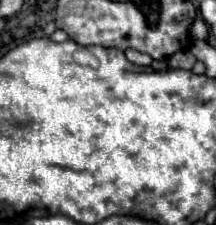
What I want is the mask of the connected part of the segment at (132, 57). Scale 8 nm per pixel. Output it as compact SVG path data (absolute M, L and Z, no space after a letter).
M126 49L124 53L126 53L126 59L128 59L130 63L144 65L144 67L152 63L152 57L150 57L150 55L146 55L146 53L138 53L138 51L134 51L134 49Z

